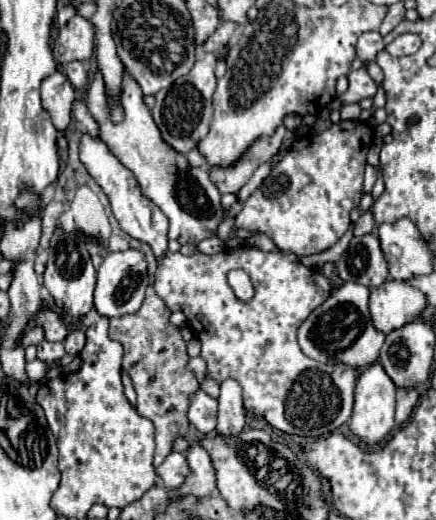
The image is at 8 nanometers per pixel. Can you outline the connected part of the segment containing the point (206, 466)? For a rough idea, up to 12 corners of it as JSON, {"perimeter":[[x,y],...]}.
{"perimeter":[[192,447],[188,479],[176,497],[212,497],[216,473],[210,455]]}

